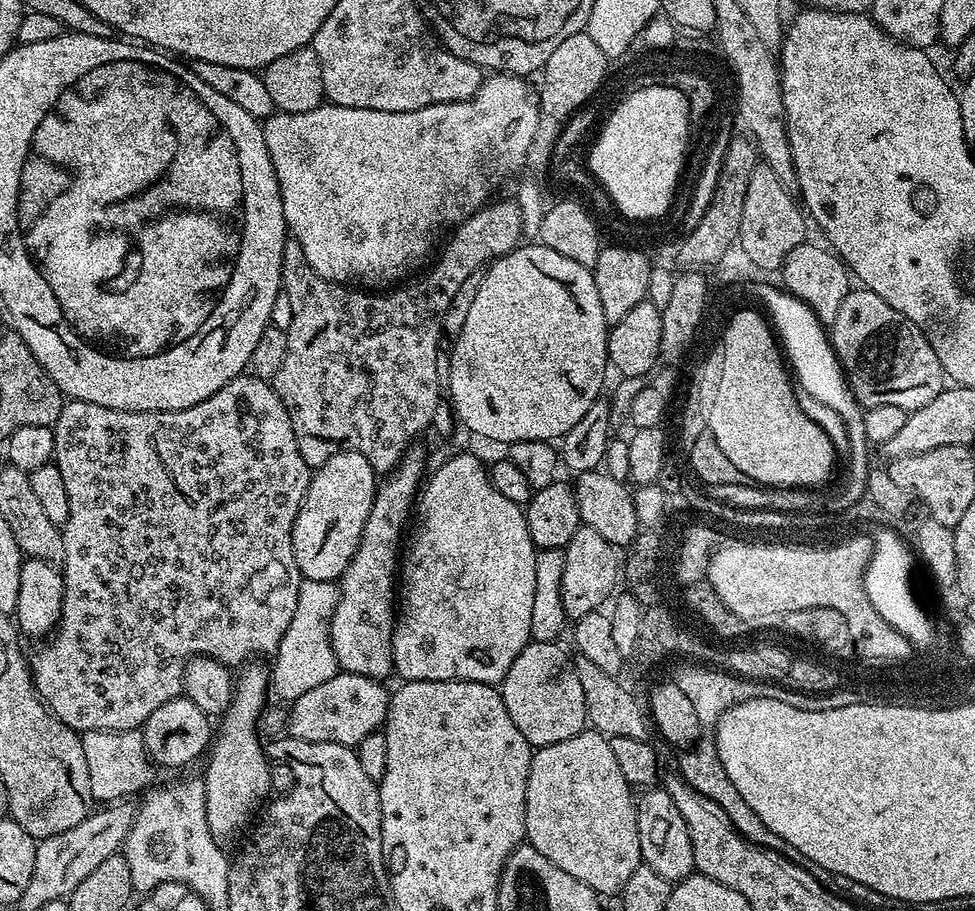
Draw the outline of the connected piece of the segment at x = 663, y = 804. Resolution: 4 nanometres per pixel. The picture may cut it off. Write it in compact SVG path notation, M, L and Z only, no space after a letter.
M649 786L635 797L634 803L641 861L670 882L679 882L693 875L696 872L694 846L690 842L686 821L678 811L678 806L674 806L674 798L670 798L662 786Z

